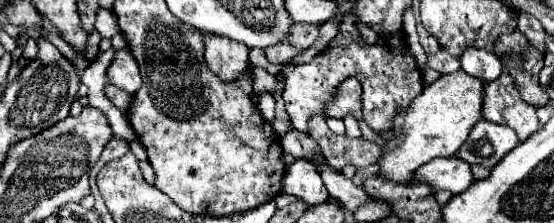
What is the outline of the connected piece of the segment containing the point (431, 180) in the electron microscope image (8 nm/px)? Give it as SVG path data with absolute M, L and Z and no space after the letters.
M460 156L434 158L418 170L418 182L434 186L434 190L452 190L454 194L460 194L474 182L474 174L470 164Z

